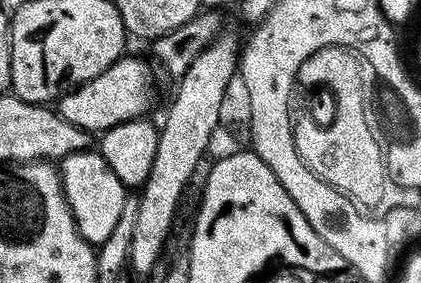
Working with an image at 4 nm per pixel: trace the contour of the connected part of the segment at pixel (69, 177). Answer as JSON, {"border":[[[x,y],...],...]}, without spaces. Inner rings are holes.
{"border":[[[95,149],[67,155],[58,164],[57,174],[63,182],[63,196],[81,237],[92,245],[103,243],[117,226],[121,209],[129,198],[128,188],[119,180],[117,173],[109,169],[105,157]]]}

